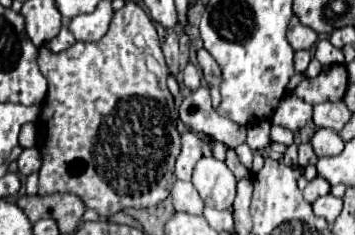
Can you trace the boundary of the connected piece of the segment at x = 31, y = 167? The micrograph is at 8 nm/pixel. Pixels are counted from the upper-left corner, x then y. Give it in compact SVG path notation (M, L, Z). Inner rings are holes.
M37 147L25 149L25 151L19 155L17 163L19 163L19 173L21 173L21 175L27 177L27 175L31 175L31 173L37 173L37 171L41 169L41 153L39 153L39 149L37 149Z

